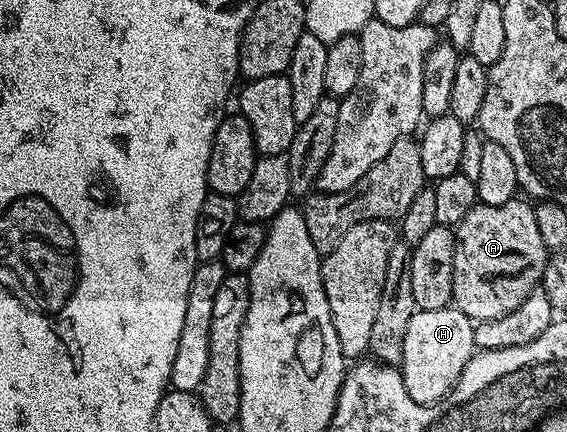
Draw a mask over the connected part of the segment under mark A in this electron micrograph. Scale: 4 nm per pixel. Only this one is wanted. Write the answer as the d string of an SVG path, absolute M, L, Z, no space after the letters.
M516 198L510 200L509 202L503 203L502 206L489 206L488 204L476 203L475 208L469 210L469 214L465 214L465 218L461 218L459 224L454 225L455 253L453 254L453 294L451 295L451 304L457 310L461 310L461 314L465 314L473 322L496 320L505 314L509 314L517 306L521 306L521 302L534 288L540 287L549 249L545 246L545 241L541 238L541 233L538 230L534 207L526 199L523 199L524 201L522 199Z

